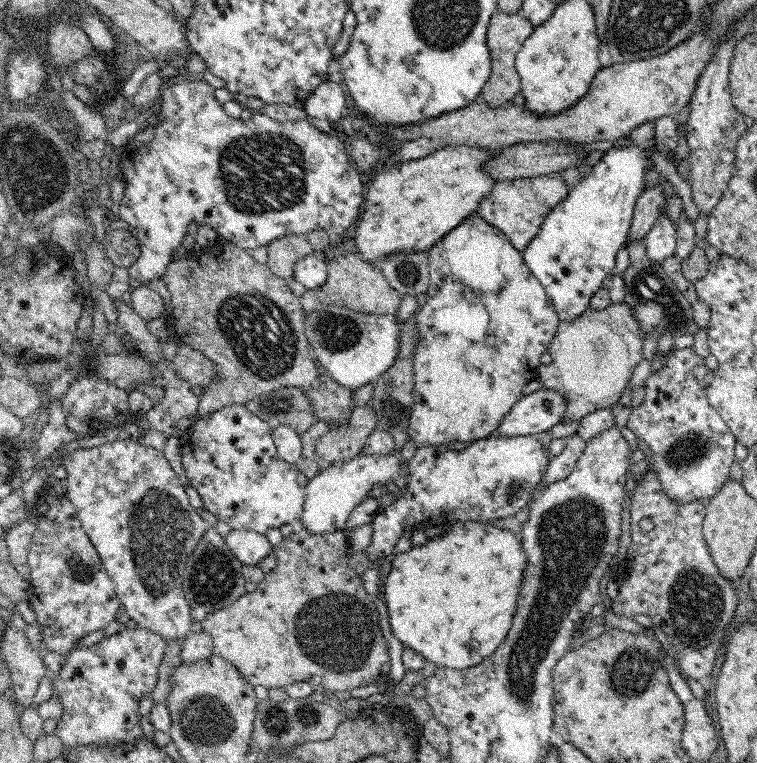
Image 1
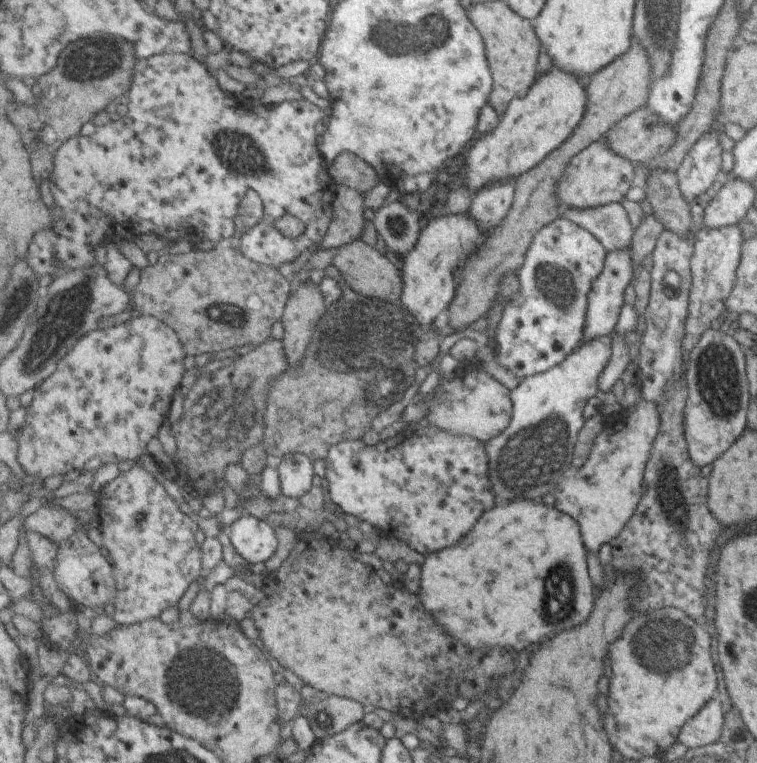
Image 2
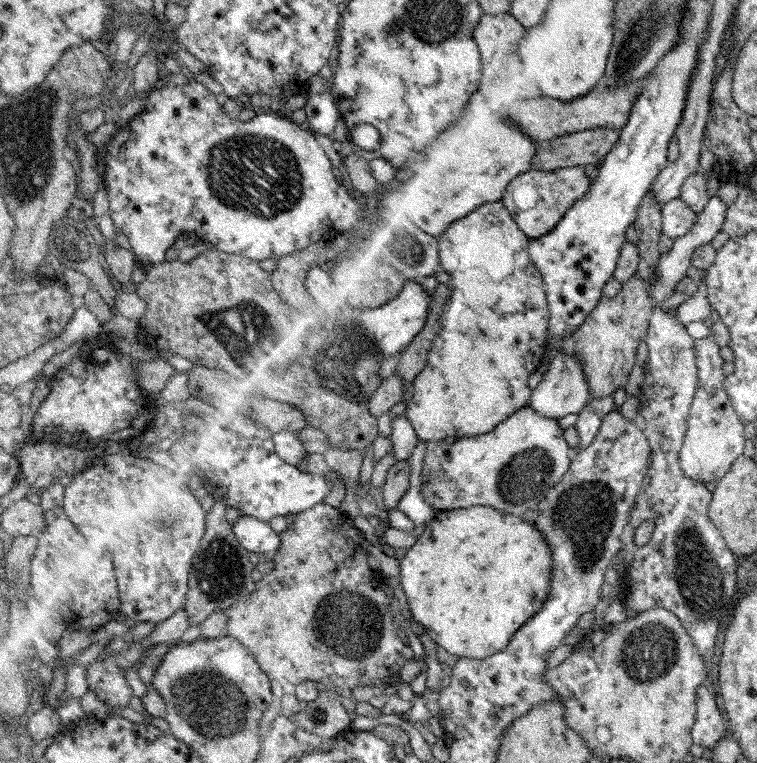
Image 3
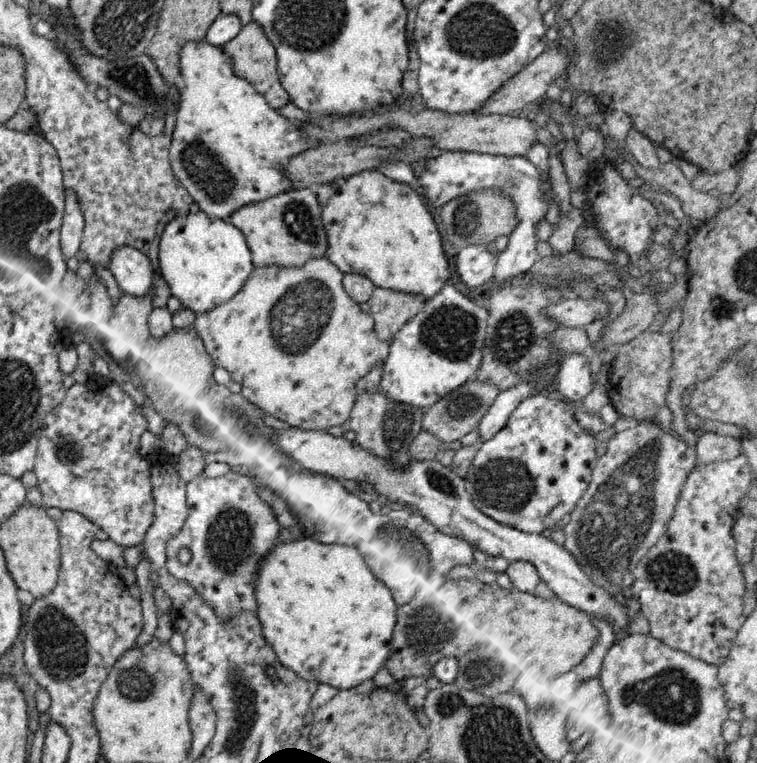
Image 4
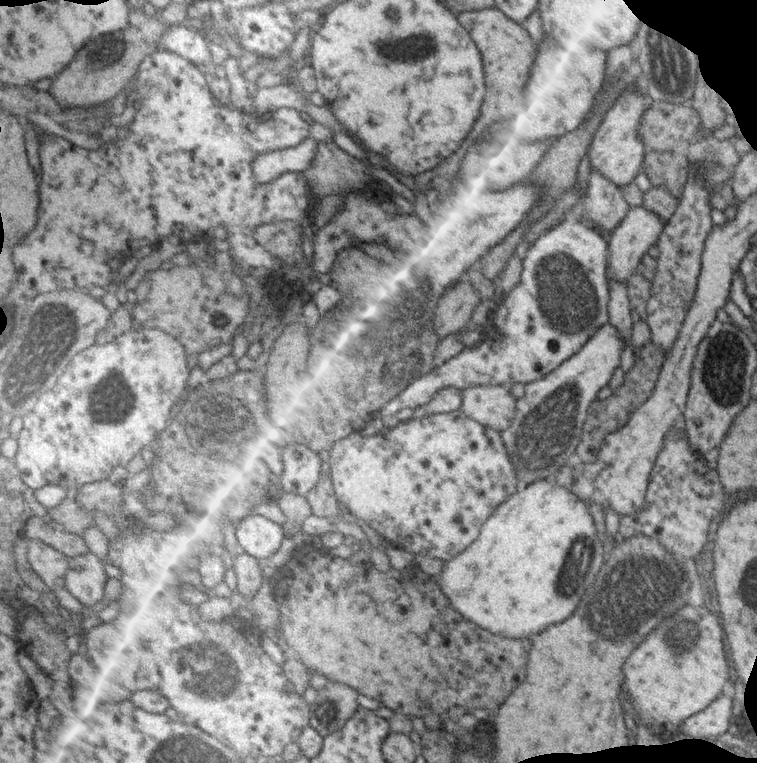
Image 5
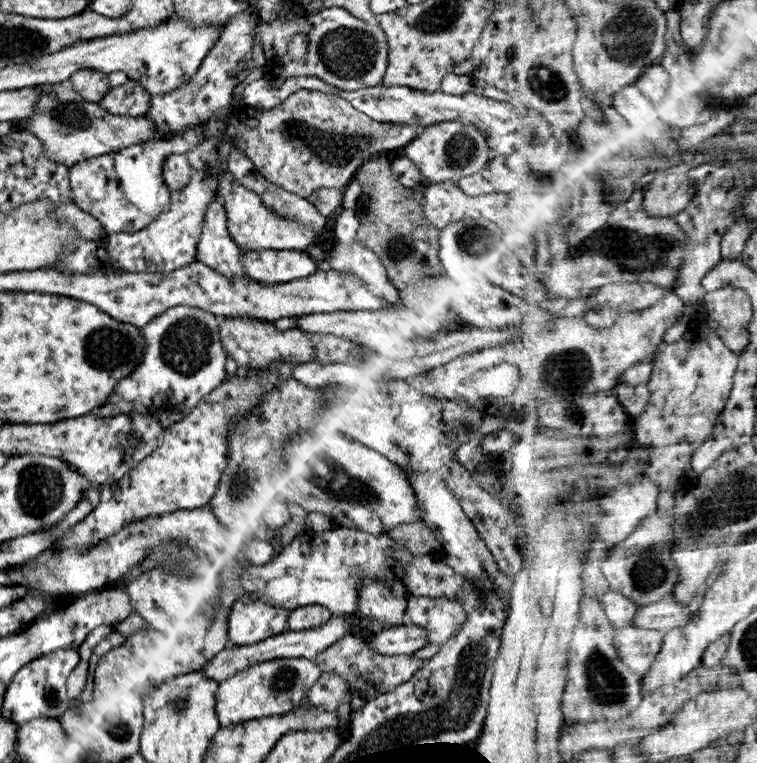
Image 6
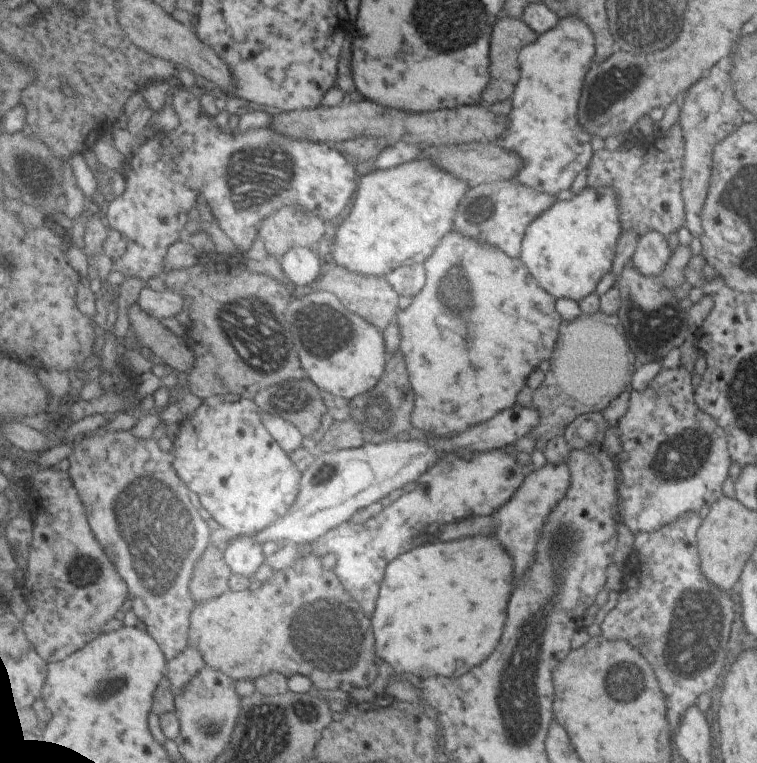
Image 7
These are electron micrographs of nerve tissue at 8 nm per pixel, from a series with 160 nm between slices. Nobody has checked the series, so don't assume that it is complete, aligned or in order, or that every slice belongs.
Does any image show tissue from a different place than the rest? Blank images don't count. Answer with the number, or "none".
6

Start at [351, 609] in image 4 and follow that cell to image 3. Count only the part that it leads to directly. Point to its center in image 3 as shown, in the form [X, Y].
[477, 576]

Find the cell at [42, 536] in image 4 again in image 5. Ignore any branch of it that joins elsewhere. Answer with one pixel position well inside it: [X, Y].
[747, 459]

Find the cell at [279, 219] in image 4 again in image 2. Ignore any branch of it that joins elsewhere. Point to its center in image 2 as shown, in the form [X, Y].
[599, 176]

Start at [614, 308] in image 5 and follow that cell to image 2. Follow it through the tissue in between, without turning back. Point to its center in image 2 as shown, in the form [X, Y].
[621, 356]

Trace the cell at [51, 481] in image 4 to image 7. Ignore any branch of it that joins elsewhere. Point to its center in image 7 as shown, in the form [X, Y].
[679, 455]

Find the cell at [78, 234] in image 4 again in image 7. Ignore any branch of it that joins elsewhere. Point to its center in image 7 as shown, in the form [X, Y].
[708, 113]

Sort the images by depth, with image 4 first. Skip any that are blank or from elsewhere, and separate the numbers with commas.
4, 7, 1, 3, 2, 5

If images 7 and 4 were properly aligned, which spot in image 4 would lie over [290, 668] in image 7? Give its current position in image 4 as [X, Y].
[460, 663]

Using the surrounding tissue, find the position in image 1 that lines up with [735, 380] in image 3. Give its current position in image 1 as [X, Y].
[730, 386]

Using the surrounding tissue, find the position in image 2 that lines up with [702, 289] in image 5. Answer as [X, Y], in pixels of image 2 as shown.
[697, 296]

